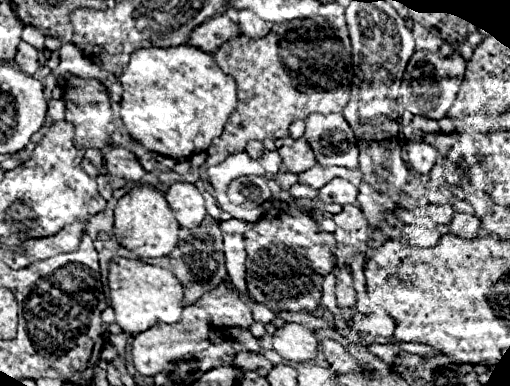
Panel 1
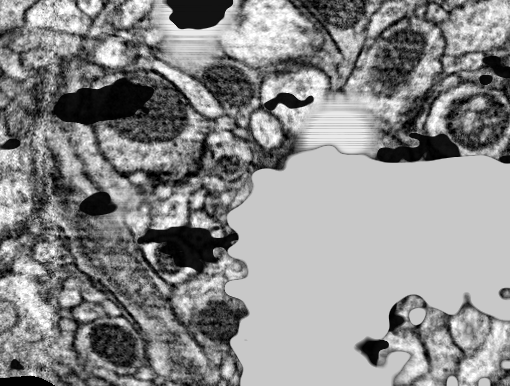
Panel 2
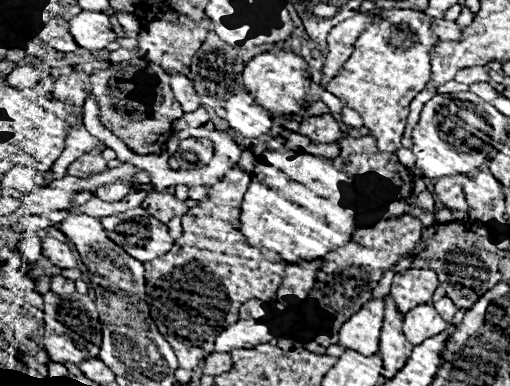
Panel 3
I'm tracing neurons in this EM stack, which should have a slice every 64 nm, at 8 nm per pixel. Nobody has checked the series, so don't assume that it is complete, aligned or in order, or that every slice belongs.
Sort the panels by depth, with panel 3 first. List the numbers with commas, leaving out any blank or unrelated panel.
3, 1, 2

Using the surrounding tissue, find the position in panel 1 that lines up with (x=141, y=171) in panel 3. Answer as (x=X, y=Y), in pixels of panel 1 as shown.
(x=306, y=196)

